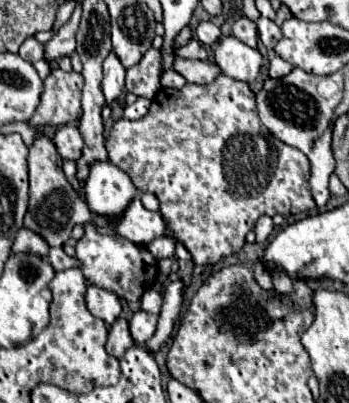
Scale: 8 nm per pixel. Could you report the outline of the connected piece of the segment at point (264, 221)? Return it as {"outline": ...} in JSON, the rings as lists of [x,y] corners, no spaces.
{"outline":[[[261,215],[259,219],[257,219],[257,223],[255,223],[255,235],[257,235],[257,243],[263,243],[269,235],[271,235],[271,231],[273,231],[273,221],[271,221],[271,217],[269,215]]]}

